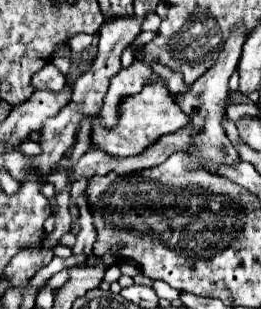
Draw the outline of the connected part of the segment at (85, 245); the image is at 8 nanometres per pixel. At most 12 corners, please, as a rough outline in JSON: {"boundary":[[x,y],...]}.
{"boundary":[[86,197],[78,199],[80,233],[76,235],[74,255],[90,253],[96,241],[92,215],[86,209]]}

